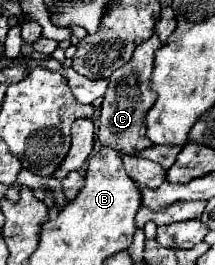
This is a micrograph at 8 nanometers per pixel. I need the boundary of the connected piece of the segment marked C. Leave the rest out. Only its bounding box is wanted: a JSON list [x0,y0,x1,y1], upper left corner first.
[97,33,161,153]

